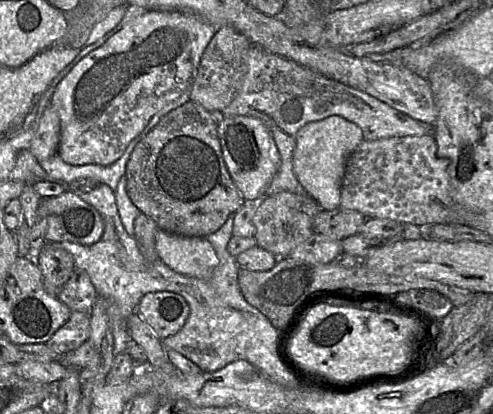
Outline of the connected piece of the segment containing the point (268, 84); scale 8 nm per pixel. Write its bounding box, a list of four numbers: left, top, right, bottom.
[222,46,432,159]

